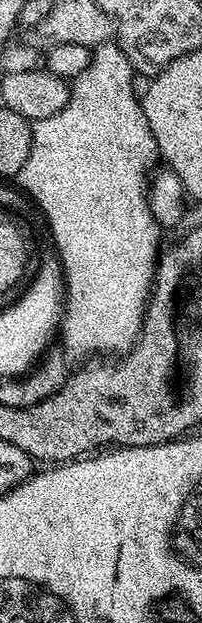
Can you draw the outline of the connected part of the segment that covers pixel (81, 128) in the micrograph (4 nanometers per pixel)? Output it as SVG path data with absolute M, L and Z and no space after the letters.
M116 42L103 43L96 48L93 51L93 61L89 68L83 73L79 73L77 79L72 80L71 94L67 105L63 109L59 109L59 113L55 113L55 117L39 119L32 124L31 151L27 153L27 161L23 161L23 169L19 176L22 187L20 190L22 192L25 190L37 202L38 209L45 214L45 219L49 222L49 231L53 234L53 243L57 246L58 253L61 254L59 262L63 268L63 286L67 292L67 306L64 308L63 318L59 324L59 343L61 339L60 346L74 360L77 358L77 361L84 360L86 357L97 357L102 353L113 353L109 351L124 353L136 343L145 320L145 305L149 301L149 292L153 285L153 273L157 269L159 258L157 242L160 241L163 231L149 208L149 180L151 172L154 170L153 162L158 162L159 156L157 142L151 133L151 125L141 108L139 91L133 88L133 79L135 80L135 72L131 61L127 61L123 49L117 46Z

